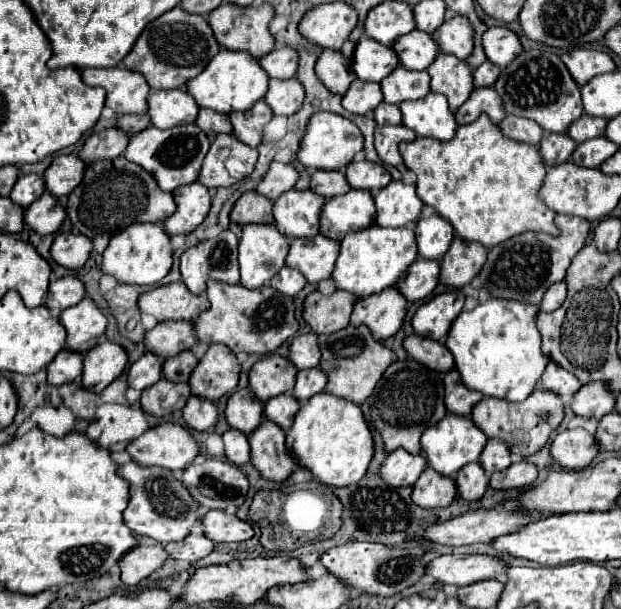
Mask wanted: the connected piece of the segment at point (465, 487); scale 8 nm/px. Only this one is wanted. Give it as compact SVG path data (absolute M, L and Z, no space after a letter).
M481 463L465 465L457 475L457 485L459 485L459 495L465 501L479 501L489 487L489 477L485 469L481 469Z

